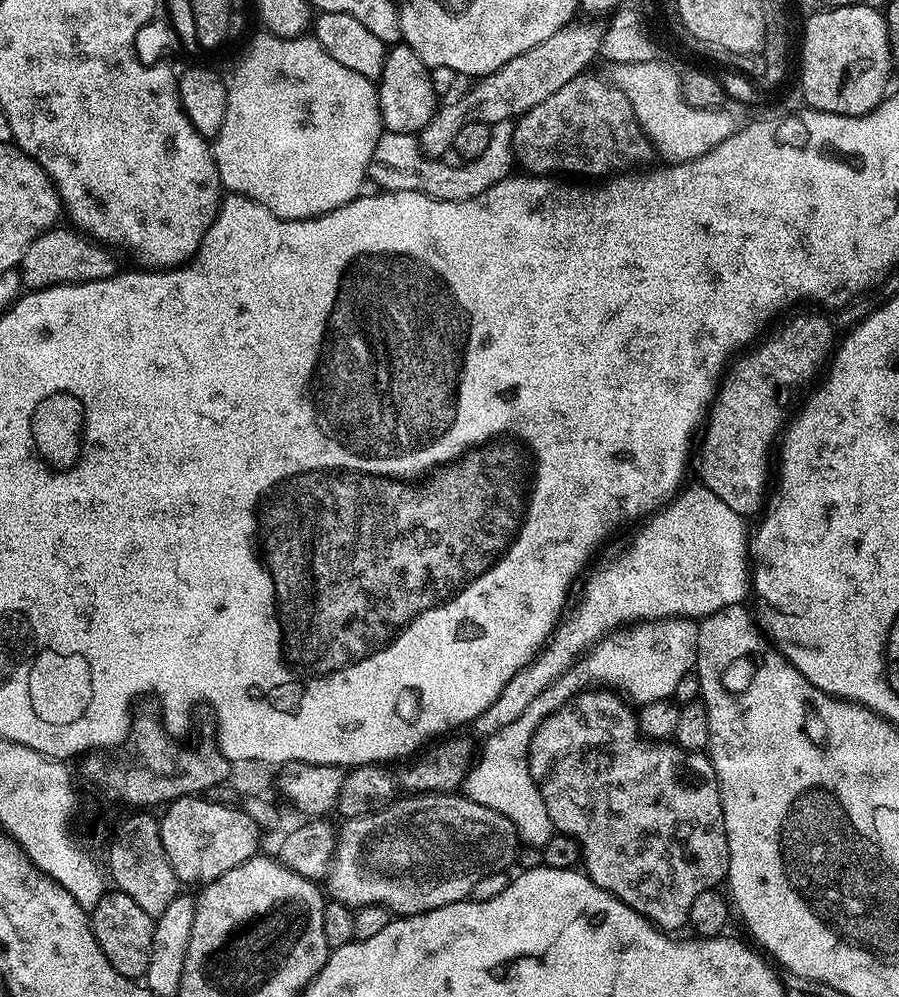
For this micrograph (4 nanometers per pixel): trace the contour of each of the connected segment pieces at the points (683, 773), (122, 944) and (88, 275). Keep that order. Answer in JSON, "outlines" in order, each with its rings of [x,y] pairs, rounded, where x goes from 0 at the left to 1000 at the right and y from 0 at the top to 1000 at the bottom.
{"outlines":[[[[670,693],[674,694],[643,695],[637,702],[630,703],[620,714],[612,715],[602,726],[600,723],[595,727],[592,741],[587,743],[587,773],[598,780],[603,804],[607,804],[607,816],[612,816],[615,831],[620,836],[640,841],[641,848],[645,850],[647,871],[653,879],[670,893],[687,900],[692,905],[696,905],[696,909],[717,919],[731,931],[747,937],[753,934],[751,931],[765,927],[768,909],[772,901],[776,901],[781,893],[804,888],[810,878],[810,842],[801,799],[801,782],[796,779],[792,759],[786,753],[758,750],[755,746],[739,740],[722,740],[714,733],[703,706],[693,697],[684,698],[681,695],[684,693]]],[[[132,893],[117,894],[116,899],[100,913],[100,922],[105,941],[109,941],[109,949],[113,949],[113,957],[140,981],[155,984],[165,978],[167,953],[171,945],[171,920],[162,917],[149,901]]],[[[59,227],[38,243],[33,243],[24,263],[20,266],[22,283],[28,290],[59,289],[66,285],[95,285],[98,281],[117,281],[129,276],[131,266],[125,258],[128,256],[117,246],[79,228],[67,228]]]]}

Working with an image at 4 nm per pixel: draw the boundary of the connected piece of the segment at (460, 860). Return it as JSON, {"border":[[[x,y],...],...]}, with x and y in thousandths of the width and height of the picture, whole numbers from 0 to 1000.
{"border":[[[454,796],[451,799],[451,802],[437,802],[419,814],[384,821],[383,827],[377,827],[374,855],[363,880],[363,895],[368,902],[393,913],[419,907],[446,920],[464,919],[466,915],[487,913],[522,902],[528,887],[541,881],[541,877],[571,870],[576,854],[574,829],[554,816],[554,812],[545,812],[545,808],[536,808],[515,796]]]}

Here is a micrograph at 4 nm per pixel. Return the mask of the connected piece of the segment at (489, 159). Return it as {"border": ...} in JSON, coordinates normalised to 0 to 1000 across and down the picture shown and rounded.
{"border":[[[561,120],[557,124],[546,125],[545,146],[536,153],[536,158],[527,158],[519,162],[508,163],[508,169],[499,173],[481,173],[476,164],[467,169],[472,177],[445,177],[440,178],[440,143],[443,137],[439,132],[424,131],[423,141],[414,155],[414,163],[409,165],[409,177],[423,184],[427,191],[443,193],[472,193],[475,197],[482,197],[485,201],[522,201],[558,183],[571,172],[572,149],[570,147],[570,134],[572,124],[570,120]]]}

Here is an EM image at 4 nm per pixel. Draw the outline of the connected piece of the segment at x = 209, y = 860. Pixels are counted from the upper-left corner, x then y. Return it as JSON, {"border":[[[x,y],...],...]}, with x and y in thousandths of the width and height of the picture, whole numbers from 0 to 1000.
{"border":[[[204,798],[181,814],[177,819],[180,849],[201,888],[232,887],[290,854],[291,831],[267,808],[236,807],[222,798]]]}

